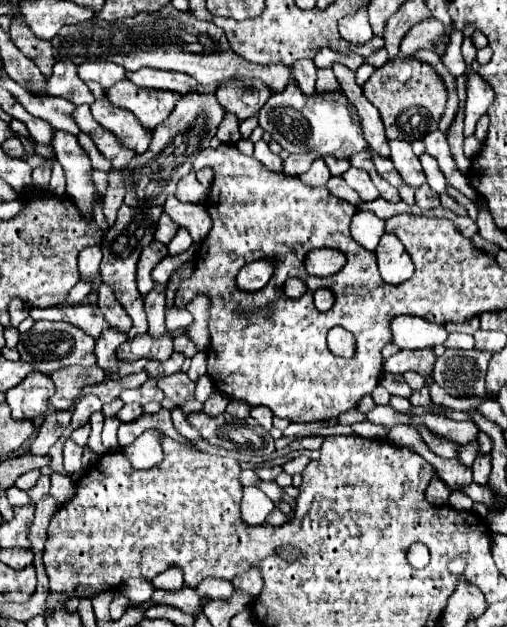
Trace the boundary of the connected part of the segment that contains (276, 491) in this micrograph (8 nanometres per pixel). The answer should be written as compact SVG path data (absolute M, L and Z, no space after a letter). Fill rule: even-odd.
M260 481L260 489L272 499L272 503L276 503L276 505L280 505L280 501L282 501L282 495L284 495L284 491L272 481L272 483L268 483L268 481Z

